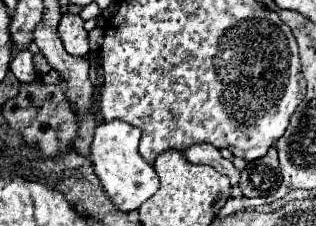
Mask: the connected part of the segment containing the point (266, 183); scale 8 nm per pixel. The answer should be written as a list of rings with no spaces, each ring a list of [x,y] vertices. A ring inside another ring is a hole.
[[[270,148],[264,158],[246,164],[238,186],[246,198],[256,198],[256,196],[274,194],[280,188],[280,180],[282,174],[278,164],[278,154],[276,148]]]

